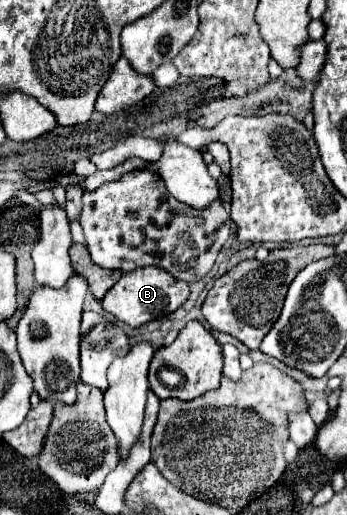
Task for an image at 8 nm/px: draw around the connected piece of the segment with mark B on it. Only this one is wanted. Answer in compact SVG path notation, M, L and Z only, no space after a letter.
M139 267L135 271L123 273L121 279L109 289L101 305L107 313L115 315L119 321L137 329L149 321L171 315L187 301L187 297L189 297L189 283L177 281L175 277L171 277L167 271L159 267Z

